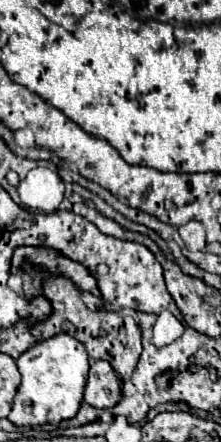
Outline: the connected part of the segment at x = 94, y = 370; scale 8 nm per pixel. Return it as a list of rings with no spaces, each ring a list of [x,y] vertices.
[[[92,361],[88,383],[84,387],[84,401],[98,409],[108,409],[120,401],[120,381],[108,361]]]

